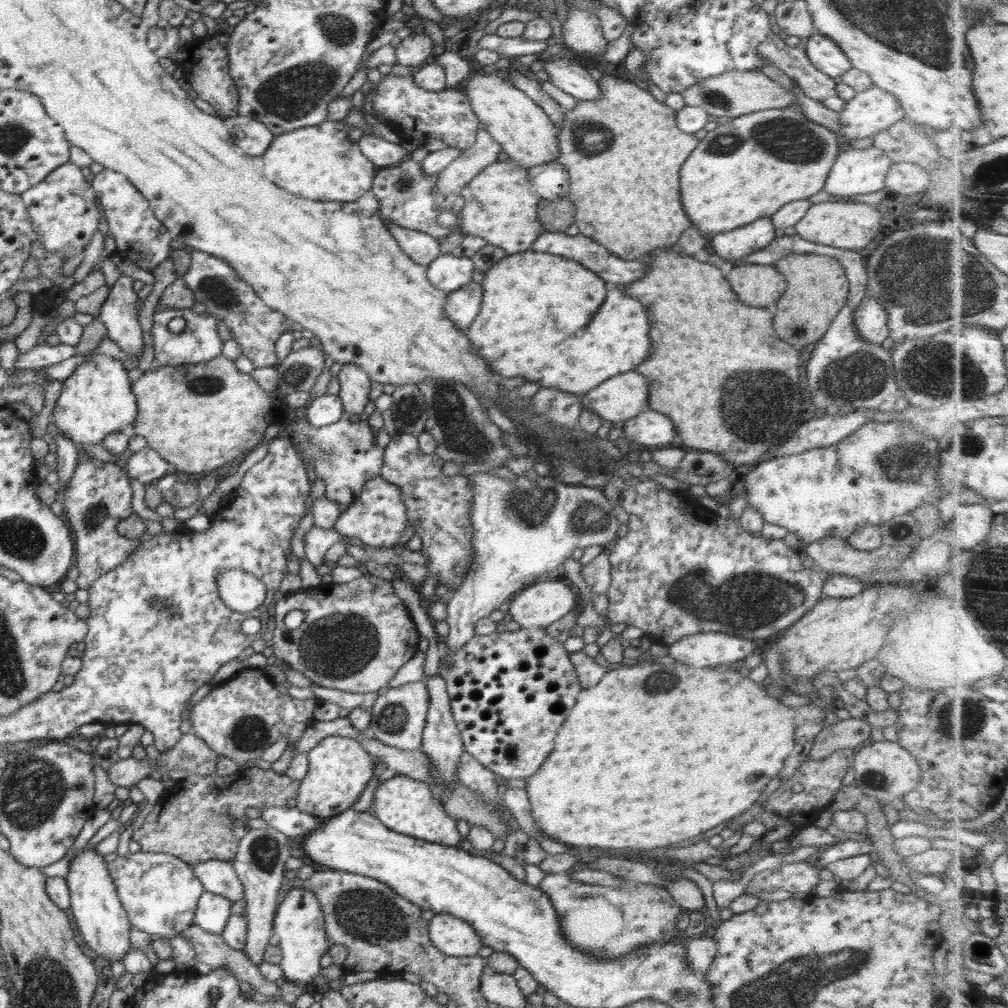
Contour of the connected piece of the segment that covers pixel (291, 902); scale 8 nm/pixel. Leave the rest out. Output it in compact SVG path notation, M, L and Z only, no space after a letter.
M290 889L278 905L273 920L273 934L278 936L282 960L279 963L283 980L294 983L308 983L320 974L322 954L332 946L326 936L325 920L320 903L311 890Z

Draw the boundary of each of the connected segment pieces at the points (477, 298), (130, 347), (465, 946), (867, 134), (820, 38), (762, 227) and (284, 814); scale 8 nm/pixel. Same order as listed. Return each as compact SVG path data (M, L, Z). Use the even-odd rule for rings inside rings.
M472 280L461 289L449 292L447 303L443 306L443 314L455 322L458 328L466 331L480 312L482 297L482 285Z
M121 274L96 316L106 326L106 336L114 340L122 352L132 354L128 362L135 361L144 347L136 310L139 297L132 289L133 282L131 277Z
M452 914L434 915L429 920L428 932L432 944L448 956L476 955L483 946L472 926Z
M867 88L846 101L840 111L842 146L858 138L871 138L905 117L900 101L889 92Z
M818 32L803 41L801 47L818 70L835 80L853 67L839 46Z
M764 217L709 237L710 252L722 259L740 259L768 246L776 238L771 217Z
M265 806L260 810L262 820L286 836L304 836L316 830L324 818L308 814L296 807Z

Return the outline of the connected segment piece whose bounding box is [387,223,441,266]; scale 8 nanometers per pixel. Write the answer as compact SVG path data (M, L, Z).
M390 223L387 229L396 239L400 249L408 255L412 261L420 265L430 265L434 258L438 258L440 253L440 243L436 238L419 230L410 230Z

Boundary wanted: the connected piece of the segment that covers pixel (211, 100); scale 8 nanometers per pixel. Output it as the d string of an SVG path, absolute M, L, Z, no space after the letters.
M172 25L150 27L147 34L147 46L159 58L169 58L182 68L183 78L191 84L191 92L196 101L204 105L217 116L236 117L238 115L238 91L229 73L227 44L229 35L198 35L186 45L180 44L178 28Z

